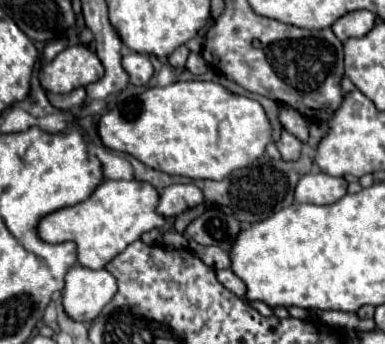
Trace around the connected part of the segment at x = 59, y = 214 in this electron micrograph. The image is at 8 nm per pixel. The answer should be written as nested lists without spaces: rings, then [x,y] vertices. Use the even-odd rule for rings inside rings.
[[[105,180],[93,190],[87,200],[43,216],[37,224],[37,234],[49,244],[75,242],[77,262],[85,268],[97,270],[103,268],[119,252],[123,252],[131,242],[139,240],[143,232],[161,228],[165,224],[165,218],[155,212],[157,200],[159,192],[147,182]]]

